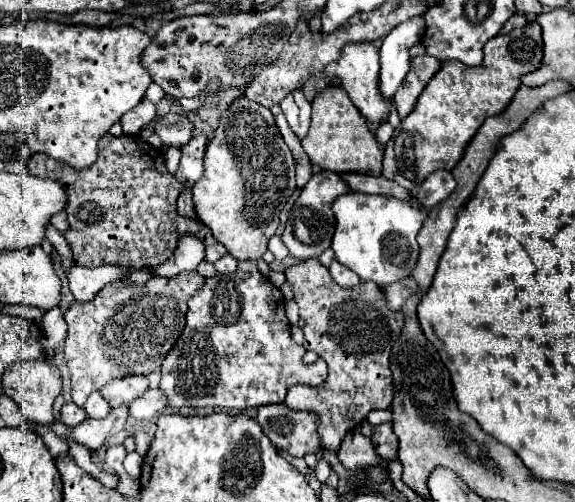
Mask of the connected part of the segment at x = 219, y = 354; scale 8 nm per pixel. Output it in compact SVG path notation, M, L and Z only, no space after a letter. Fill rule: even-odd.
M243 260L237 266L235 274L215 274L205 280L205 284L197 290L195 296L189 298L189 310L187 310L187 324L173 346L173 350L167 354L167 368L173 368L175 372L175 384L173 374L167 374L163 378L163 384L167 384L167 398L171 408L259 408L265 404L279 404L285 400L285 392L293 384L307 384L307 386L319 386L327 378L327 366L323 360L317 360L311 366L305 366L301 362L305 348L295 344L291 338L291 324L285 314L285 302L279 288L271 284L269 278L265 278L257 262Z

